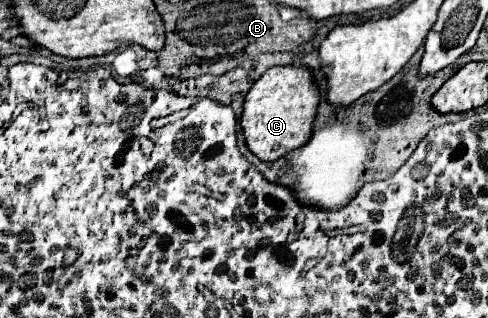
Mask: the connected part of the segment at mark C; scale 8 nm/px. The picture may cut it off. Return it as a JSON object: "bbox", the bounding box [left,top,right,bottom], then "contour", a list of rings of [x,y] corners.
{"bbox":[240,66,320,160],"contour":[[[274,66],[260,76],[260,80],[250,88],[244,112],[240,118],[242,132],[246,136],[248,148],[260,160],[278,160],[284,154],[300,148],[310,140],[312,124],[320,104],[320,90],[306,66]]]}

